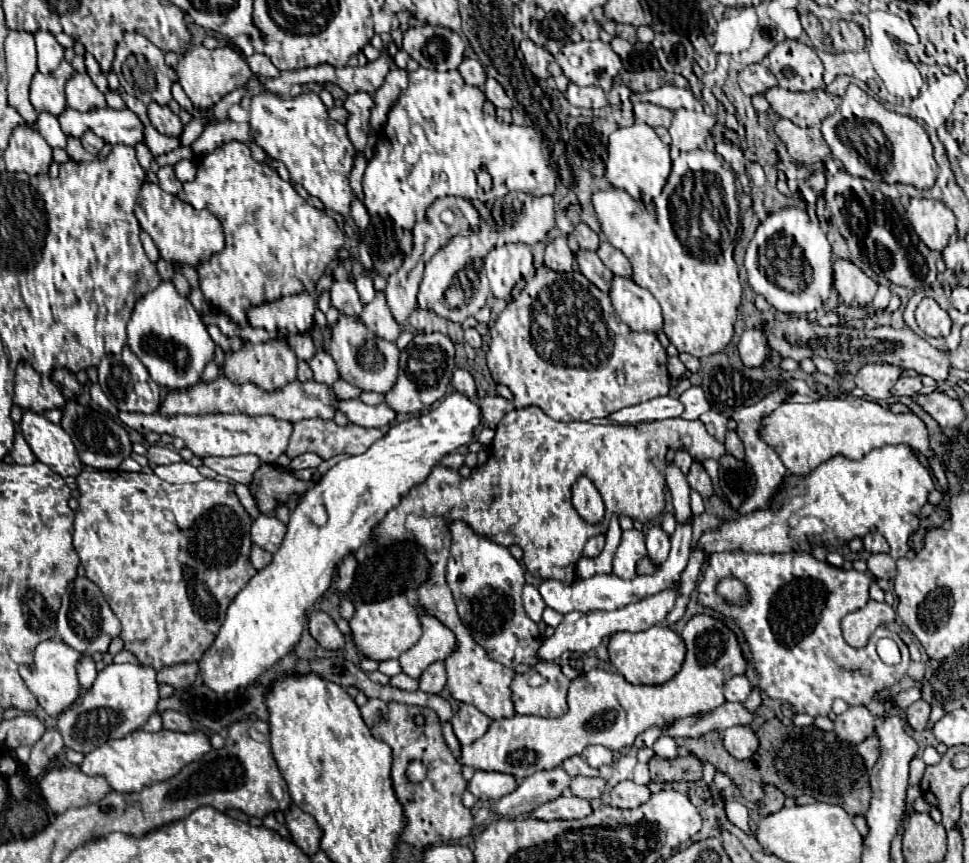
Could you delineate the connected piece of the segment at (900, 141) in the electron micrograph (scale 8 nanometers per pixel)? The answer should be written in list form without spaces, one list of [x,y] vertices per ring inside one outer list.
[[[849,85],[837,111],[823,121],[821,133],[831,147],[833,157],[843,161],[845,169],[855,177],[875,183],[905,183],[921,191],[931,189],[935,183],[933,147],[925,129],[913,117],[885,109],[883,103],[857,85]]]

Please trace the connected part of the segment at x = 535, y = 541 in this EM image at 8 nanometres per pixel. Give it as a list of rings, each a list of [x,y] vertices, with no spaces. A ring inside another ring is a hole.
[[[539,407],[513,409],[513,411],[509,411],[509,413],[499,421],[499,425],[497,425],[497,429],[495,429],[493,443],[491,443],[489,459],[487,459],[483,465],[477,465],[477,467],[473,469],[473,473],[471,473],[467,479],[463,479],[463,477],[461,477],[457,471],[453,471],[453,469],[435,465],[433,471],[431,471],[431,475],[429,475],[423,483],[415,485],[415,487],[399,501],[399,505],[393,507],[393,509],[383,517],[383,521],[373,529],[371,535],[373,535],[373,539],[375,539],[379,545],[389,545],[389,543],[393,543],[393,541],[405,541],[405,539],[409,539],[409,533],[407,533],[405,527],[403,527],[405,517],[407,517],[409,513],[413,513],[413,515],[423,515],[423,517],[441,517],[441,515],[445,515],[449,523],[451,523],[451,521],[461,521],[461,519],[463,519],[467,525],[471,525],[473,531],[477,531],[479,535],[483,535],[483,537],[487,537],[487,539],[491,539],[491,541],[495,541],[495,543],[499,543],[499,545],[505,545],[505,547],[509,547],[511,543],[519,545],[519,547],[523,549],[523,563],[525,563],[525,567],[527,567],[527,571],[529,571],[531,575],[535,575],[535,577],[539,577],[539,579],[557,579],[557,581],[561,581],[561,583],[571,583],[571,581],[575,579],[575,563],[579,561],[579,557],[581,557],[581,553],[583,553],[585,541],[587,541],[589,537],[593,537],[593,535],[607,533],[609,519],[611,519],[613,513],[617,513],[617,515],[627,515],[627,517],[631,517],[631,519],[639,519],[641,523],[651,523],[651,521],[655,521],[655,519],[665,511],[665,477],[663,477],[663,475],[665,475],[665,453],[667,453],[667,449],[671,449],[671,447],[673,447],[673,449],[679,447],[679,435],[683,435],[683,433],[689,433],[689,437],[693,437],[691,441],[697,441],[697,437],[703,437],[703,435],[695,435],[693,431],[705,431],[705,425],[703,425],[699,419],[695,419],[695,421],[685,421],[685,419],[681,419],[681,417],[675,417],[675,419],[661,419],[661,421],[649,421],[649,423],[637,423],[637,425],[561,423],[561,421],[555,421],[555,419],[547,417]],[[581,475],[585,475],[585,477],[591,479],[591,483],[597,487],[597,491],[601,493],[603,503],[605,503],[605,517],[603,517],[601,523],[597,523],[597,525],[589,525],[587,521],[583,521],[583,517],[575,511],[575,507],[573,507],[573,503],[571,503],[571,487],[573,487],[573,483],[577,481],[577,477],[581,477]]]

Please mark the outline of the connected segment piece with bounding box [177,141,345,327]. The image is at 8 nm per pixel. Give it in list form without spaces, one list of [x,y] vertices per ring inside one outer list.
[[[227,141],[215,151],[201,155],[197,159],[195,179],[183,183],[183,191],[177,197],[195,209],[209,209],[223,225],[225,247],[221,253],[213,253],[207,261],[197,265],[199,287],[207,303],[223,311],[239,327],[247,327],[247,311],[251,307],[275,301],[283,295],[313,291],[327,265],[337,259],[337,251],[345,241],[345,233],[333,217],[307,205],[289,181],[283,181],[269,165],[255,161],[249,147],[241,141]]]

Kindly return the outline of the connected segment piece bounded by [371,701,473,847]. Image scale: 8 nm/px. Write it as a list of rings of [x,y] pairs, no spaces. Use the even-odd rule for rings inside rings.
[[[389,701],[389,717],[373,725],[371,735],[375,739],[385,741],[393,749],[393,769],[391,769],[393,787],[407,817],[407,825],[401,833],[401,839],[415,847],[427,847],[427,845],[441,845],[447,841],[455,841],[469,835],[473,829],[473,815],[461,803],[461,793],[465,791],[467,783],[461,775],[459,763],[455,761],[453,753],[449,751],[441,735],[439,717],[435,715],[435,711],[427,707],[411,707],[411,705]],[[415,715],[425,717],[423,727],[415,725],[413,721]],[[411,761],[421,761],[423,765],[427,765],[427,777],[423,783],[407,781],[405,769]]]

